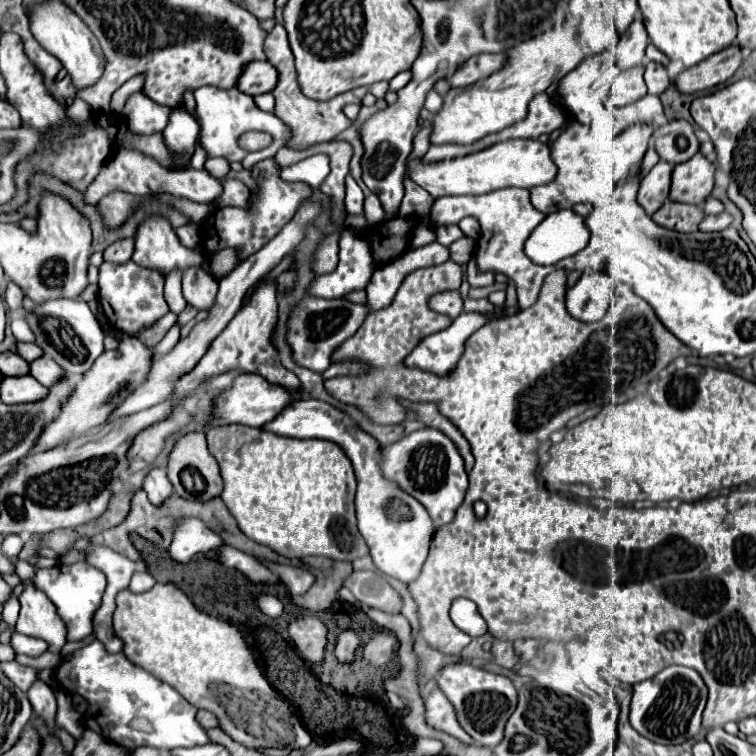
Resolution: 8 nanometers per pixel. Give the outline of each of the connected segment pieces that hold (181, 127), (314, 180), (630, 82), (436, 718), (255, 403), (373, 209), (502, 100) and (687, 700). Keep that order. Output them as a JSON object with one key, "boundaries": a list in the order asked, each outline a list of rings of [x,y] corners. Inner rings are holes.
{"boundaries":[[[[174,108],[168,116],[168,124],[164,128],[164,140],[168,148],[176,148],[176,152],[184,152],[184,156],[192,156],[194,142],[200,128],[196,120],[182,108]]],[[[314,154],[288,168],[282,168],[280,176],[288,182],[306,182],[312,188],[318,188],[322,180],[328,176],[328,172],[330,172],[328,158],[324,154]]],[[[644,66],[640,68],[632,68],[632,72],[622,72],[614,84],[612,84],[612,90],[610,90],[610,98],[616,106],[626,106],[626,104],[632,104],[636,100],[640,100],[648,90],[646,90],[646,84],[644,84]]],[[[436,686],[430,696],[426,698],[426,720],[428,724],[432,724],[434,728],[448,732],[456,738],[460,738],[462,742],[474,742],[464,728],[460,726],[458,718],[456,718],[456,710],[452,706],[452,702],[446,698],[446,694]]],[[[256,374],[238,376],[234,380],[232,390],[222,392],[220,398],[216,400],[216,418],[212,420],[212,426],[244,424],[244,426],[258,426],[260,428],[260,426],[272,422],[288,404],[292,404],[294,400],[298,400],[302,396],[304,396],[304,390],[288,390],[288,388],[272,384]]],[[[368,196],[364,198],[364,218],[368,220],[368,224],[376,226],[376,224],[382,224],[382,218],[384,218],[384,212],[380,208],[380,202],[376,200],[376,196]]],[[[568,18],[560,24],[560,28],[546,32],[544,36],[536,36],[536,40],[524,40],[524,44],[512,48],[512,52],[506,52],[506,56],[508,62],[500,72],[468,88],[452,88],[444,96],[444,106],[432,120],[430,144],[466,146],[524,120],[528,102],[558,82],[564,74],[574,70],[584,58],[584,52],[576,40],[576,18]]],[[[668,666],[652,680],[634,686],[630,724],[638,734],[658,744],[682,744],[700,732],[706,698],[708,688],[696,670],[686,666]]]]}

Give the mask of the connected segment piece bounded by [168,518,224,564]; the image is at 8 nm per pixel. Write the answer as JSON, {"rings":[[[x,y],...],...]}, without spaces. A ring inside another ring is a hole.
{"rings":[[[182,518],[178,524],[182,524],[170,544],[170,558],[178,564],[188,564],[192,556],[206,554],[212,548],[222,546],[224,542],[220,536],[216,536],[212,530],[206,528],[206,524],[198,518]]]}

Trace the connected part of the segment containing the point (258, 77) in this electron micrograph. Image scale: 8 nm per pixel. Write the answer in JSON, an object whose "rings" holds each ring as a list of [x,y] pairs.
{"rings":[[[252,62],[240,76],[238,90],[250,96],[272,92],[278,84],[278,72],[270,62]]]}

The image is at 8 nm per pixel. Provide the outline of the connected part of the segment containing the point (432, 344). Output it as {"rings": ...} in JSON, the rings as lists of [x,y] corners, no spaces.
{"rings":[[[462,312],[448,328],[426,336],[406,358],[404,366],[408,368],[420,368],[426,372],[432,372],[436,376],[448,376],[462,352],[466,340],[484,326],[488,316],[476,314],[476,312]]]}

